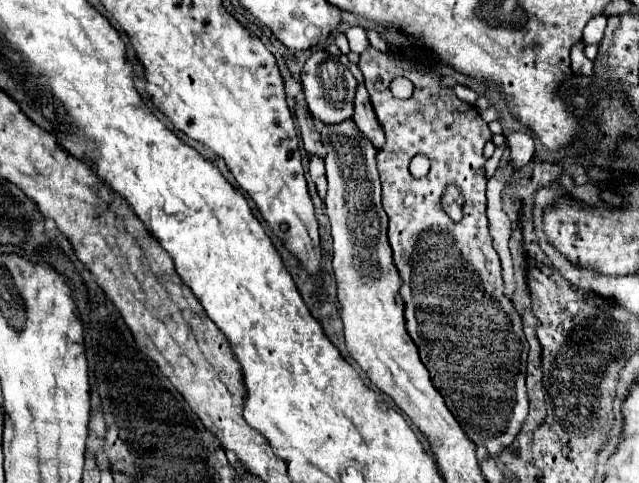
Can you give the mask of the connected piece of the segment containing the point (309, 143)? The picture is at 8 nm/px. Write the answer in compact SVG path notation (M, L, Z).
M296 104L294 108L294 114L296 114L296 120L298 120L298 126L300 126L300 134L302 134L302 142L304 142L304 148L310 152L310 156L326 156L326 148L322 146L322 140L320 140L320 132L314 124L314 118L312 114L308 112L308 108L304 104Z

